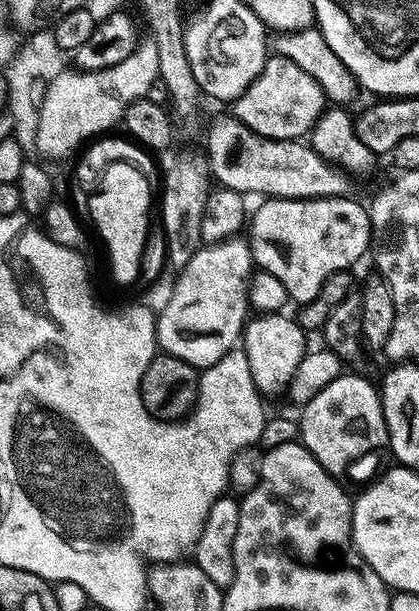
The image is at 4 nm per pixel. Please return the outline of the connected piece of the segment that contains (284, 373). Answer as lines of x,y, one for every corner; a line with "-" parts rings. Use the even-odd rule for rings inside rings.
258,314
247,319
246,327
240,337
240,347
248,358
252,370
252,382
256,382
263,397
278,396
289,389
296,374
296,366
304,359
308,351
308,333
298,325
293,315

